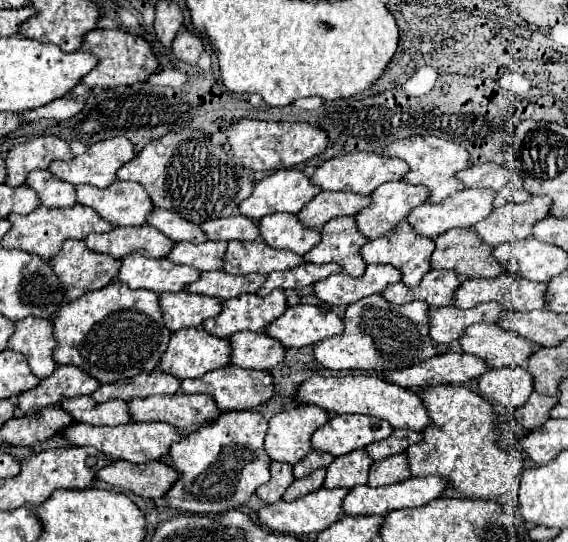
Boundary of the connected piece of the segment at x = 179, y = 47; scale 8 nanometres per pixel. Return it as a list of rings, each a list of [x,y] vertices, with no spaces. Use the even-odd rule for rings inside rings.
[[[180,31],[172,43],[172,51],[180,61],[184,61],[188,65],[198,65],[198,59],[204,51],[204,45],[196,33]]]

